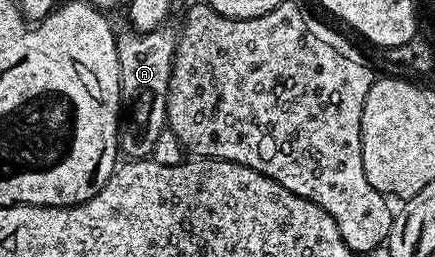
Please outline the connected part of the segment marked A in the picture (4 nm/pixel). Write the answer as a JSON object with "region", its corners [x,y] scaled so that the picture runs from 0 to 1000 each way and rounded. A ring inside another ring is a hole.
{"region":[[[287,113],[271,117],[264,136],[264,191],[274,206],[278,350],[269,568],[290,623],[345,615],[366,518],[384,506],[384,377],[409,140],[379,117],[320,125]]]}

